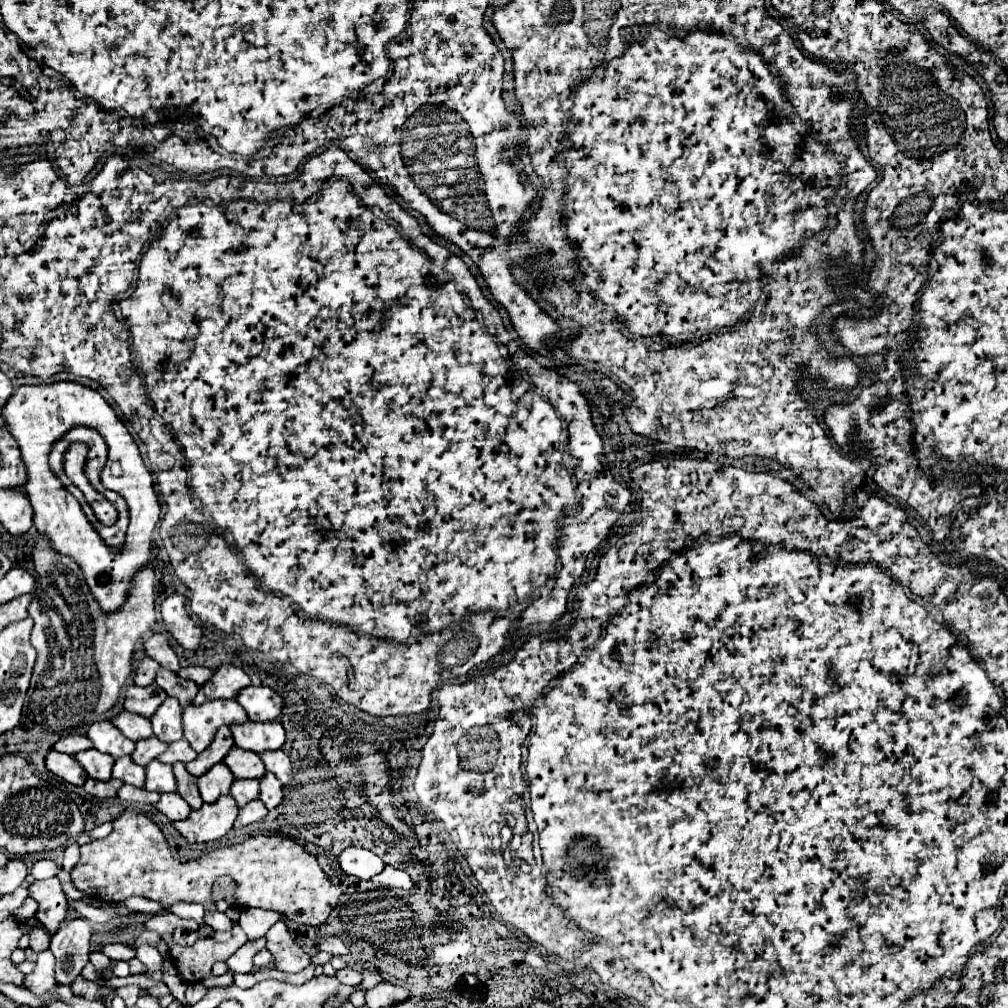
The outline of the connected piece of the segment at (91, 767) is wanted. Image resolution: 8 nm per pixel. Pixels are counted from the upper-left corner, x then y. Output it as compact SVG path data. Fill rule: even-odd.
M92 748L92 750L76 754L76 760L80 762L80 766L86 770L86 774L90 778L100 780L100 782L110 780L110 772L114 766L114 758L110 754L104 754L104 752L98 752Z

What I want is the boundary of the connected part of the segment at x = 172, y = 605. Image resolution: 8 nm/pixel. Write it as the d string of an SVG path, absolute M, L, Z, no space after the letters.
M170 594L160 606L160 614L168 632L182 648L190 648L190 650L198 648L202 638L202 628L196 626L194 620L188 616L182 594Z

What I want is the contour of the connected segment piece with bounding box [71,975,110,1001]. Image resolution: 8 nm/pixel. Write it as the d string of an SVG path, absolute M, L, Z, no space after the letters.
M81 975L77 976L73 982L72 991L74 994L82 996L87 1000L95 1000L96 996L107 996L110 989L107 987L99 987L96 983L84 979Z

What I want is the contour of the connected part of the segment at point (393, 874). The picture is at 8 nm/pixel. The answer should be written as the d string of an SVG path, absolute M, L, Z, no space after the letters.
M386 866L384 872L380 872L376 878L372 878L372 882L378 888L402 888L402 890L412 890L414 882L410 880L410 876L402 870L396 870L392 866Z

